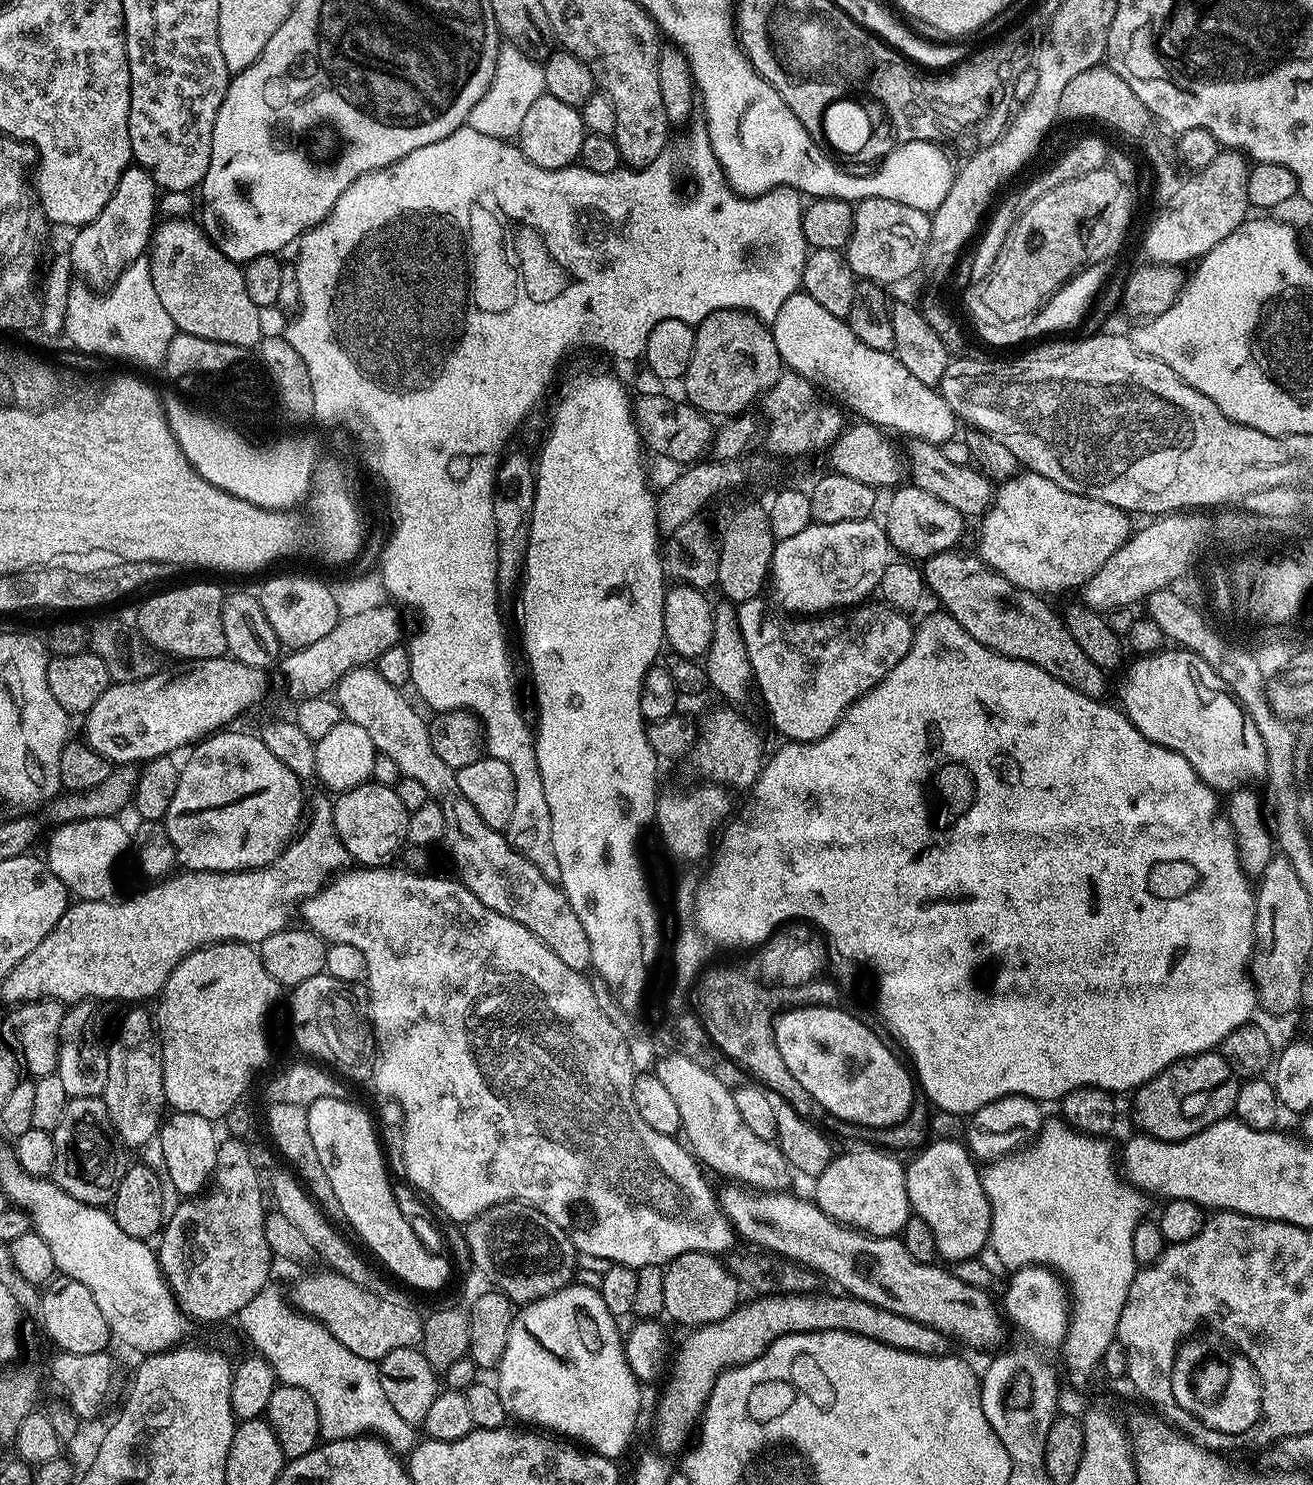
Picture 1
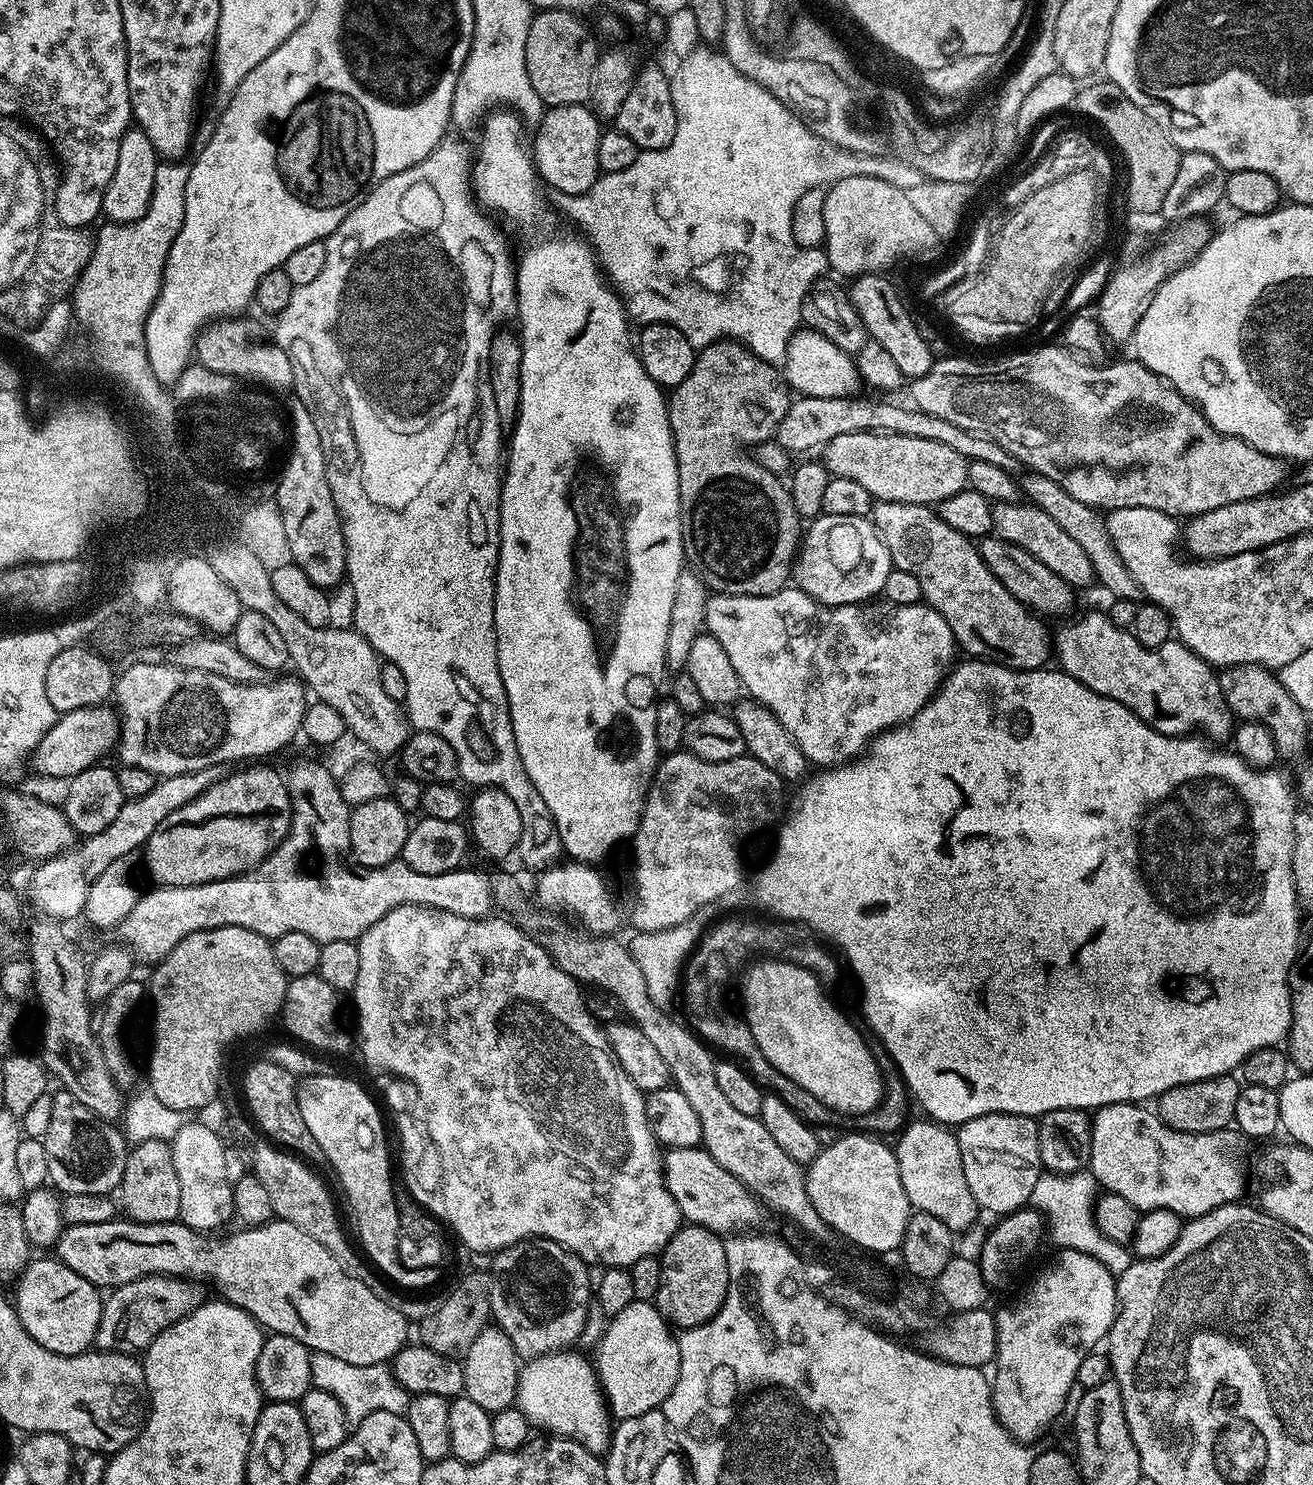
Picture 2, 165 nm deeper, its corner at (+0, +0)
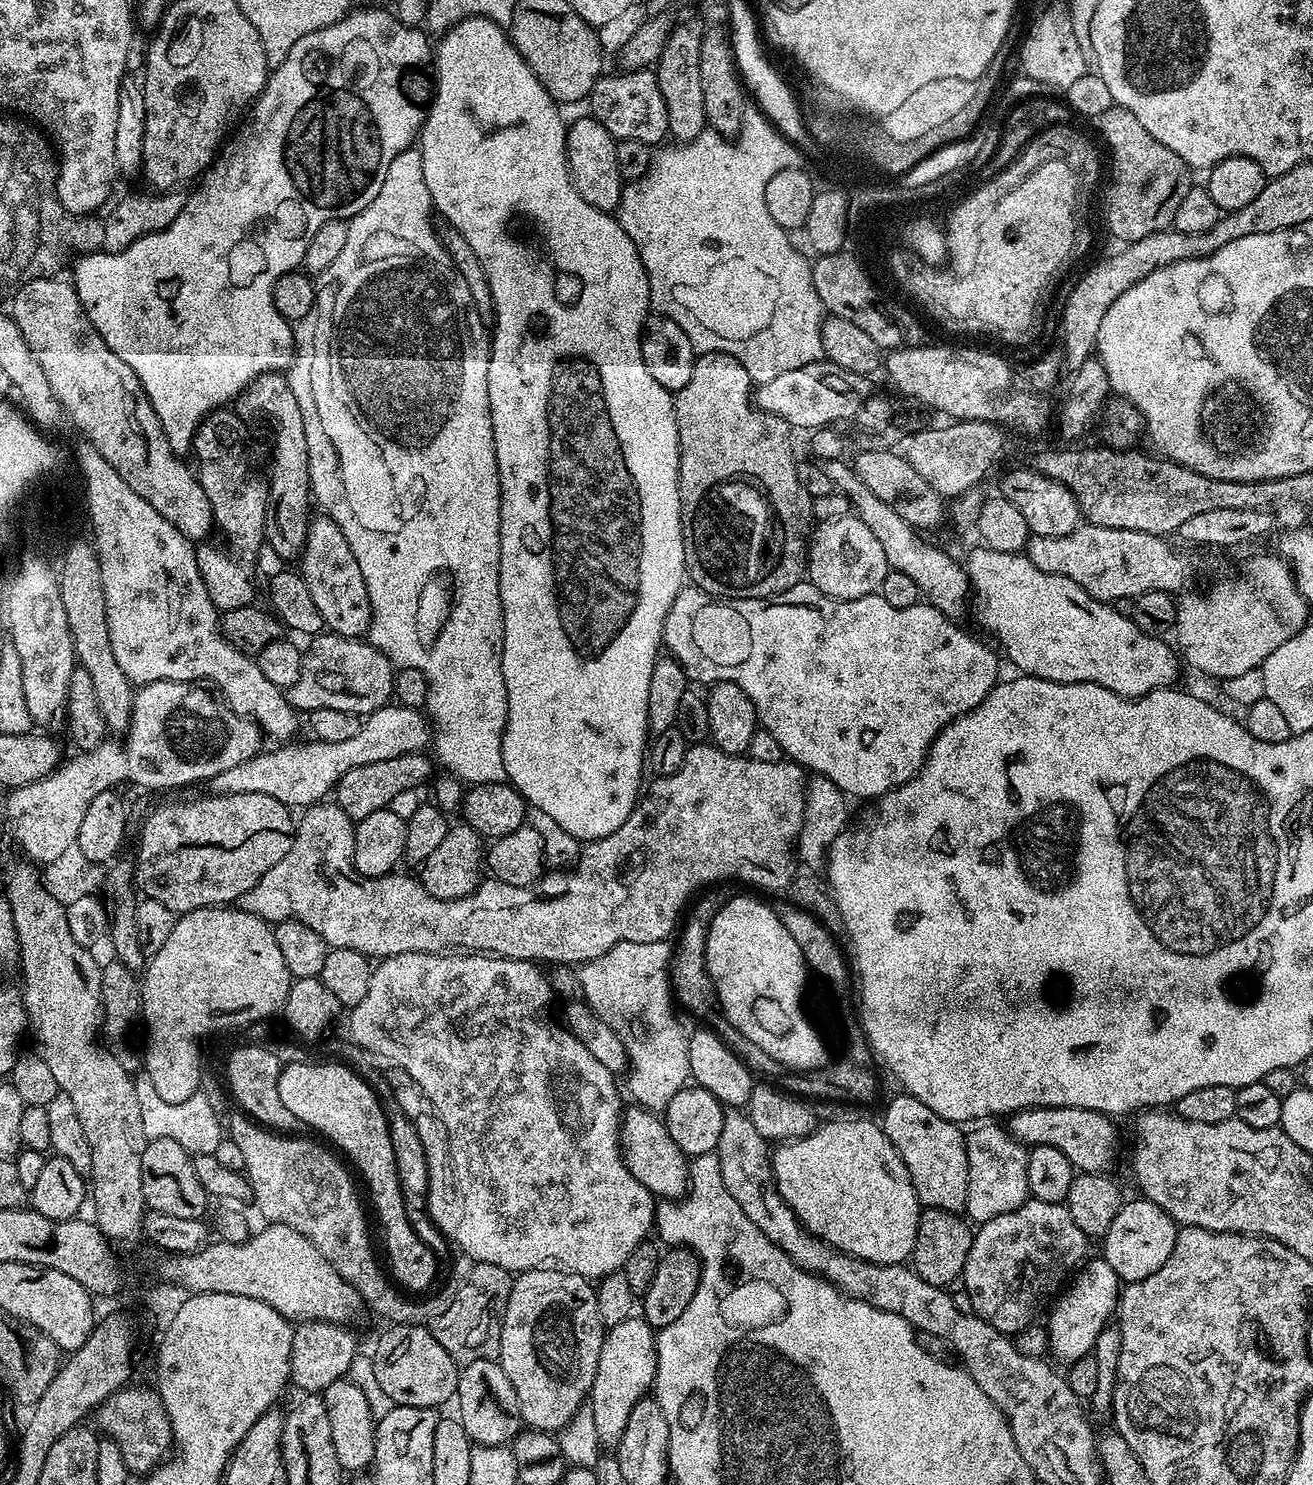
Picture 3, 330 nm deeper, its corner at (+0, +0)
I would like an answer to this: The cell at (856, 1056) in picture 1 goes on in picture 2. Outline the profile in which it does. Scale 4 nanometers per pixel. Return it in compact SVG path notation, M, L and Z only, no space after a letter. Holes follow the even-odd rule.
M760 958L757 964L752 964L748 969L745 967L744 972L744 1012L742 1008L742 1019L748 1025L750 1034L754 1038L754 1042L758 1046L758 1050L762 1050L764 1060L770 1062L770 1066L774 1066L786 1078L790 1078L790 1082L794 1082L798 1086L802 1086L802 1090L806 1090L806 1094L814 1094L814 1098L818 1098L818 1102L822 1102L830 1110L839 1112L841 1116L857 1116L858 1114L866 1114L870 1110L877 1108L880 1101L884 1099L884 1077L885 1073L880 1072L880 1064L872 1057L872 1052L868 1049L868 1044L864 1041L864 1036L828 1001L825 985L821 984L820 979L816 977L808 969L802 966L790 963L789 960L781 960L779 958Z

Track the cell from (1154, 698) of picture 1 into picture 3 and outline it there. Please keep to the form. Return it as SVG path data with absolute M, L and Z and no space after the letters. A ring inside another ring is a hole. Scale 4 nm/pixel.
M977 546L968 556L968 564L966 560L966 571L981 626L996 635L1009 662L1023 675L1037 676L1058 686L1105 688L1129 698L1144 696L1156 688L1166 688L1177 683L1176 671L1179 670L1181 661L1173 645L1167 644L1167 639L1138 630L1131 616L1118 614L1111 603L1095 600L1070 578L1038 570L1038 566L1034 566L1027 555Z

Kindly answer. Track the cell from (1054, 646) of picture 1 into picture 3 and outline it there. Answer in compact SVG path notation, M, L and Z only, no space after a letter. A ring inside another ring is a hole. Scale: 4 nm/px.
M830 458L819 461L822 474L830 478L833 489L843 492L852 503L854 515L870 530L874 530L874 538L878 538L878 543L882 546L882 551L886 553L888 567L891 571L901 572L914 578L914 582L920 588L921 597L933 608L939 610L944 616L960 618L964 612L964 603L970 600L970 585L967 571L956 560L951 560L940 548L935 548L932 544L927 544L925 537L917 529L912 528L882 498L870 494L866 490L866 482L858 478L856 471L852 469L851 463L844 458ZM924 539L924 540L923 540Z

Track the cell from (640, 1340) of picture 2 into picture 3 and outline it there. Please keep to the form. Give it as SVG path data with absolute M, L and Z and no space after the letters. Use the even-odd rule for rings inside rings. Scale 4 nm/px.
M640 1316L628 1317L618 1326L607 1329L605 1333L602 1351L599 1354L598 1370L595 1371L588 1399L592 1407L597 1438L603 1447L614 1448L620 1443L631 1411L655 1383L657 1370L655 1333L655 1329Z

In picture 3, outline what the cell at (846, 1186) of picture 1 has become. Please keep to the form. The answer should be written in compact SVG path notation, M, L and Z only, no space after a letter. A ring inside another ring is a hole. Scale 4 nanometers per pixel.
M832 1120L829 1124L821 1123L809 1136L781 1143L777 1148L780 1149L777 1152L775 1149L771 1153L772 1180L776 1184L778 1194L782 1194L786 1206L790 1206L790 1210L794 1212L798 1222L811 1236L817 1236L820 1240L826 1241L832 1248L837 1248L838 1251L845 1252L848 1256L862 1258L866 1262L874 1262L875 1264L904 1264L911 1257L918 1234L922 1205L914 1190L914 1182L910 1178L898 1150L894 1150L890 1138L886 1138L884 1129L879 1123L871 1124L868 1120Z

